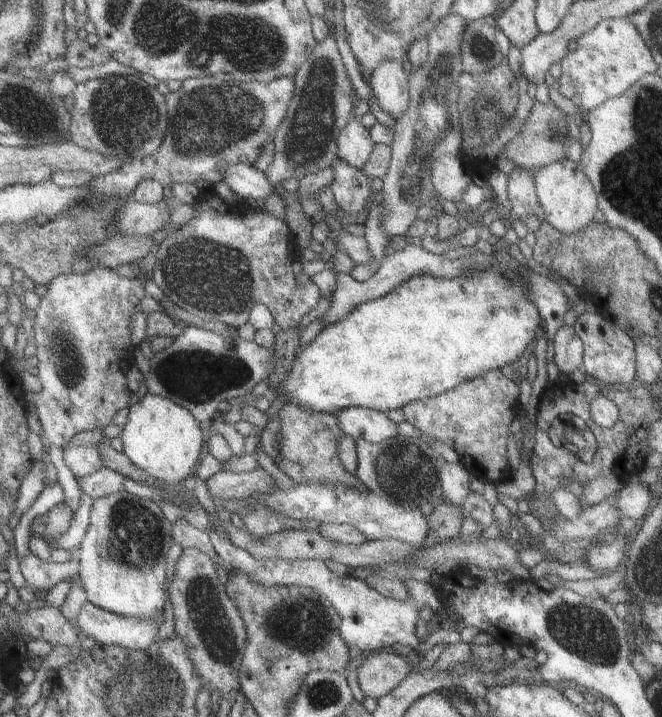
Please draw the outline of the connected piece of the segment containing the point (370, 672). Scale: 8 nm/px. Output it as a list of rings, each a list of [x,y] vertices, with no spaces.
[[[377,651],[365,655],[357,668],[358,684],[364,696],[382,698],[394,690],[413,670],[413,660],[392,652]]]

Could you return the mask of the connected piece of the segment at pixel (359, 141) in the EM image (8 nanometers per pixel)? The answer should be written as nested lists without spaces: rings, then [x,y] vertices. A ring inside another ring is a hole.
[[[353,114],[337,138],[338,157],[356,170],[362,170],[374,148],[368,128]]]

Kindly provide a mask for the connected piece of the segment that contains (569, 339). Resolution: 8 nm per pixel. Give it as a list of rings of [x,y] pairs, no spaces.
[[[564,325],[552,339],[554,346],[553,360],[562,374],[571,374],[575,370],[582,369],[584,358],[584,346],[572,326]]]

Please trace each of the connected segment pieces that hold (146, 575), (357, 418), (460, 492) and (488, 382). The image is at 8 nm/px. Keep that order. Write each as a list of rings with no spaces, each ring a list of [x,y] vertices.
[[[118,491],[93,499],[89,526],[79,544],[78,576],[82,580],[87,601],[112,614],[140,618],[146,622],[163,612],[168,599],[166,588],[169,588],[166,556],[175,544],[171,534],[172,523],[166,519],[157,503],[129,492]]]
[[[350,406],[334,416],[343,434],[355,440],[362,438],[366,442],[379,443],[398,435],[398,426],[388,418],[388,413],[376,409]]]
[[[448,461],[444,466],[437,465],[437,470],[443,490],[443,498],[448,502],[452,502],[452,504],[458,504],[458,506],[463,507],[468,500],[466,496],[471,491],[469,472],[462,464]]]
[[[491,370],[436,396],[409,402],[401,409],[403,420],[412,424],[422,435],[442,441],[459,456],[467,454],[482,471],[499,479],[511,472],[506,457],[508,428],[515,419],[512,408],[519,401],[518,396],[518,381],[507,378],[499,370]]]

